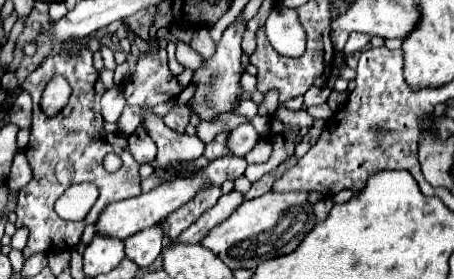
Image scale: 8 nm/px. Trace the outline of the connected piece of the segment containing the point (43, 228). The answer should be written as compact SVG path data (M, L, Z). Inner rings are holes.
M87 48L77 52L77 56L69 56L69 52L59 52L55 56L49 56L35 72L31 72L23 84L21 90L29 92L33 98L33 126L31 126L31 140L25 148L25 156L33 168L33 180L19 192L17 196L17 218L23 222L23 226L29 228L29 242L23 250L25 258L29 258L35 252L51 252L51 250L65 250L65 248L73 248L79 244L81 234L85 230L87 224L97 222L99 214L103 212L103 208L111 202L117 200L125 200L125 198L133 198L141 194L141 178L139 178L139 164L133 160L129 148L127 148L127 140L121 136L115 136L115 144L107 144L107 132L103 130L103 116L101 116L101 106L99 100L105 92L101 80L99 80L99 72L93 68L93 60ZM61 74L69 80L73 94L69 98L69 104L55 116L55 118L47 118L41 108L39 108L39 100L41 94L47 86L47 82L55 76ZM113 152L121 158L121 168L117 172L107 172L103 168L103 158ZM81 182L93 182L99 188L99 200L97 204L91 208L91 212L87 214L85 220L81 222L65 222L57 216L57 212L53 210L55 200L73 184L81 184Z

